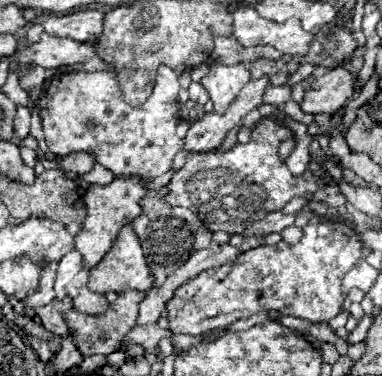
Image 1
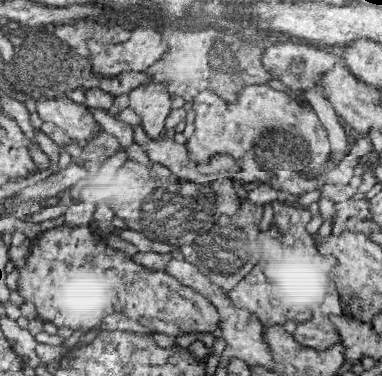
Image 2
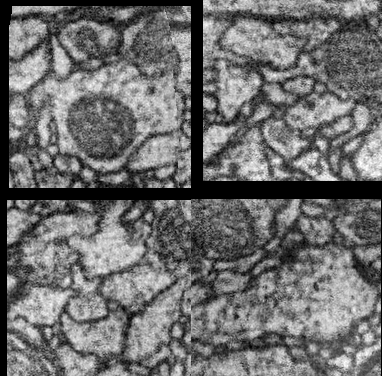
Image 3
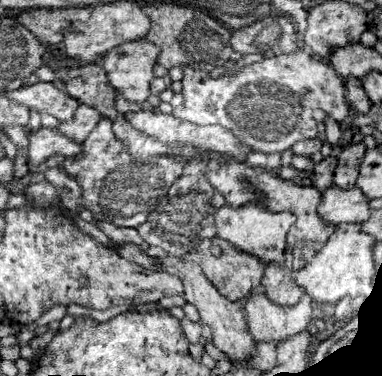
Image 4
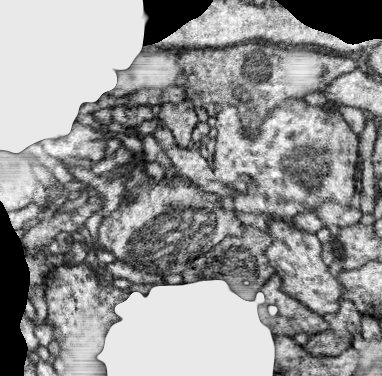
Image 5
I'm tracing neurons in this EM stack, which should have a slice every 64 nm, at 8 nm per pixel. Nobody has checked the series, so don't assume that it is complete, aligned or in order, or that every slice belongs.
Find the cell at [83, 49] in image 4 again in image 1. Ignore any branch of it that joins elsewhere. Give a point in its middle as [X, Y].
[288, 38]

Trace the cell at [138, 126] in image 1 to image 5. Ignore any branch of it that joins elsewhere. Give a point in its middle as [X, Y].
[304, 152]

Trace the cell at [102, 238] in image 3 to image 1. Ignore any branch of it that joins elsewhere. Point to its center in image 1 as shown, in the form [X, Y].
[110, 208]

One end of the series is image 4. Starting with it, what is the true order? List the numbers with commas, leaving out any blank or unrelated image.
4, 3, 2, 5, 1

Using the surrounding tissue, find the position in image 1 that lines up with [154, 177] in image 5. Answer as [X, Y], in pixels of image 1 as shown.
[246, 138]

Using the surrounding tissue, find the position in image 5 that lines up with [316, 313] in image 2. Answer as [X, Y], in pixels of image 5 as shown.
[332, 323]

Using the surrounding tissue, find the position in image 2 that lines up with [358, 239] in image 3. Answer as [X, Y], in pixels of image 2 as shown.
[39, 217]

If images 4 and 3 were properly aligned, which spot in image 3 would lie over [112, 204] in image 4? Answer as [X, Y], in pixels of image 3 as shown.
[235, 238]

